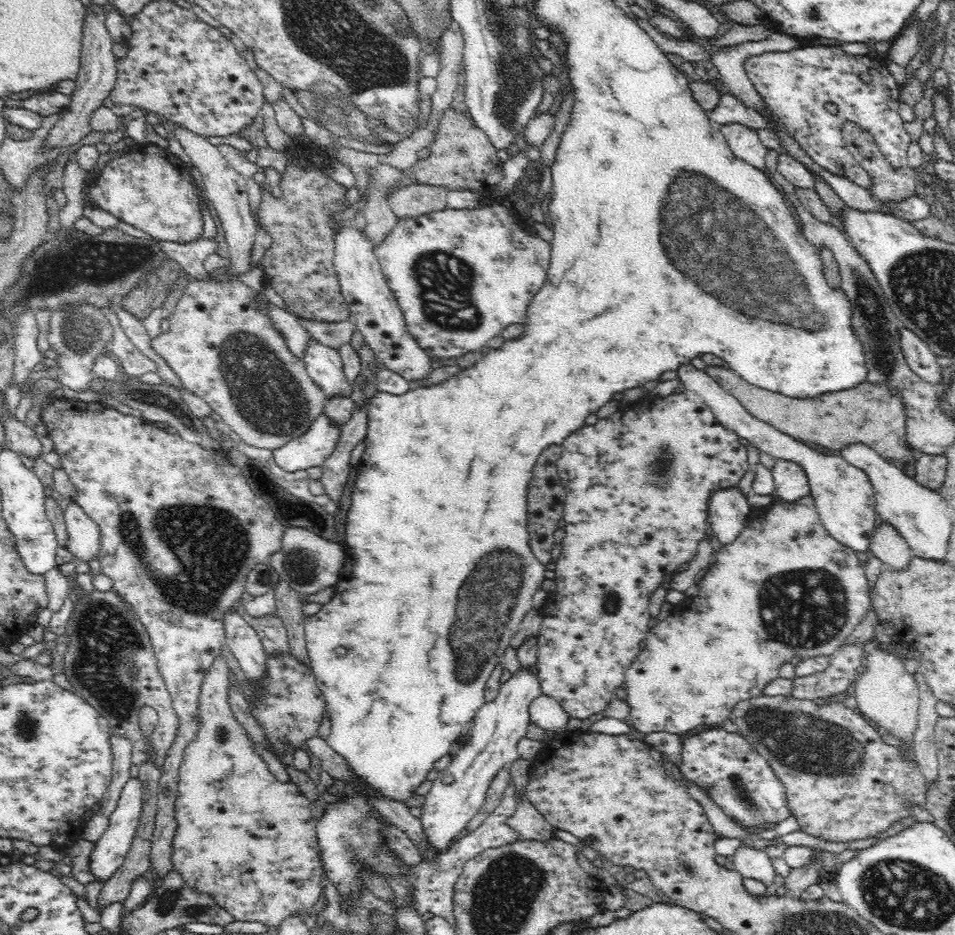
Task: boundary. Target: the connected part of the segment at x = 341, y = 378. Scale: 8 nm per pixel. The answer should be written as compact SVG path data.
M311 338L305 350L305 368L314 382L330 397L350 395L352 388L344 375L338 350Z

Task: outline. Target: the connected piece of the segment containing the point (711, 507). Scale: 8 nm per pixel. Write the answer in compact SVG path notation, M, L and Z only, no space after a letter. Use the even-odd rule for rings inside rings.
M739 488L715 491L708 505L709 525L713 534L722 544L730 544L737 539L748 520L752 507Z

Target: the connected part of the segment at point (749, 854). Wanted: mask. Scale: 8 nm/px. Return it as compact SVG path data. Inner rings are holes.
M744 846L736 851L732 865L735 866L735 872L745 878L772 884L778 874L772 866L771 857L772 855L766 849Z

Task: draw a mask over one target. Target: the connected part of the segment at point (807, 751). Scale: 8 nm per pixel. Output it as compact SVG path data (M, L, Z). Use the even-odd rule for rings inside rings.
M762 694L739 701L730 719L781 778L787 790L792 820L812 836L834 842L874 838L890 831L895 822L910 816L912 799L918 804L926 802L928 782L921 770L902 756L900 746L892 747L888 740L884 740L882 728L869 724L856 708L840 704L840 700L832 700L832 696L814 703L803 702L793 695L767 697Z

